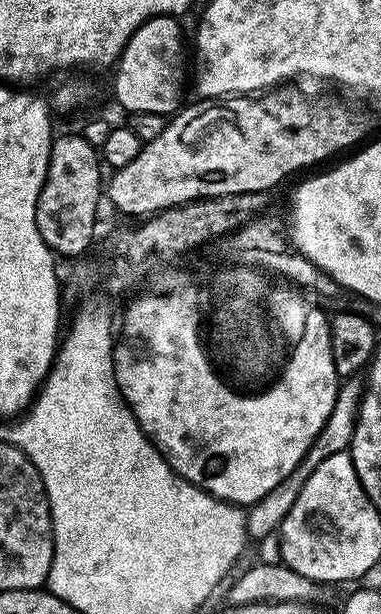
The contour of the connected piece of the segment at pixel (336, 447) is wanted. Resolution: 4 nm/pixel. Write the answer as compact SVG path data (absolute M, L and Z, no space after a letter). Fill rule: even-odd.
M356 379L345 380L338 388L336 401L333 403L332 413L325 422L324 429L316 437L316 441L309 447L308 453L302 458L300 465L284 477L280 484L276 485L272 492L266 494L260 501L251 504L246 514L246 533L251 539L270 538L281 528L284 517L288 510L292 509L296 498L300 495L300 490L304 487L304 481L316 471L316 466L324 461L325 457L330 457L334 453L342 452L349 448L352 433L355 432L355 417L358 413L358 405L363 393L363 384Z

